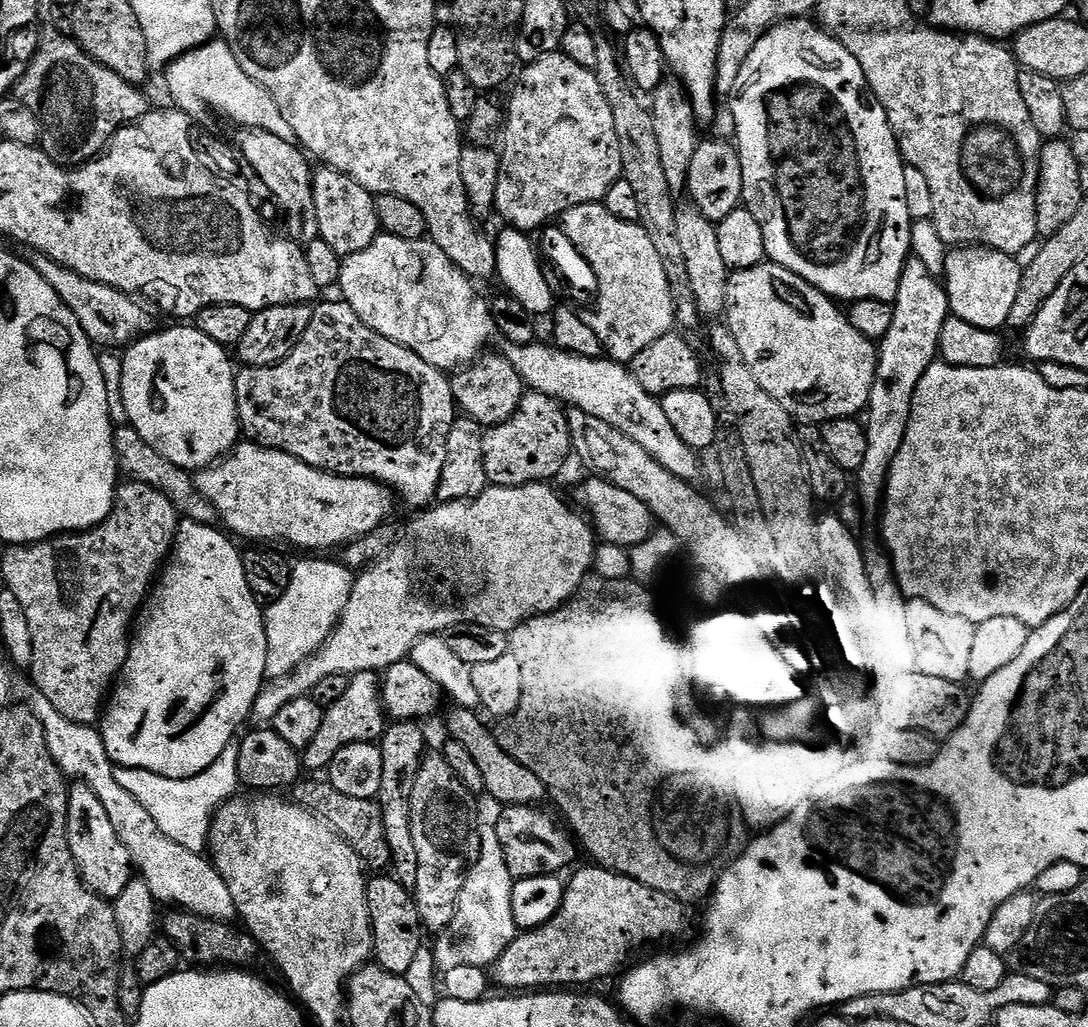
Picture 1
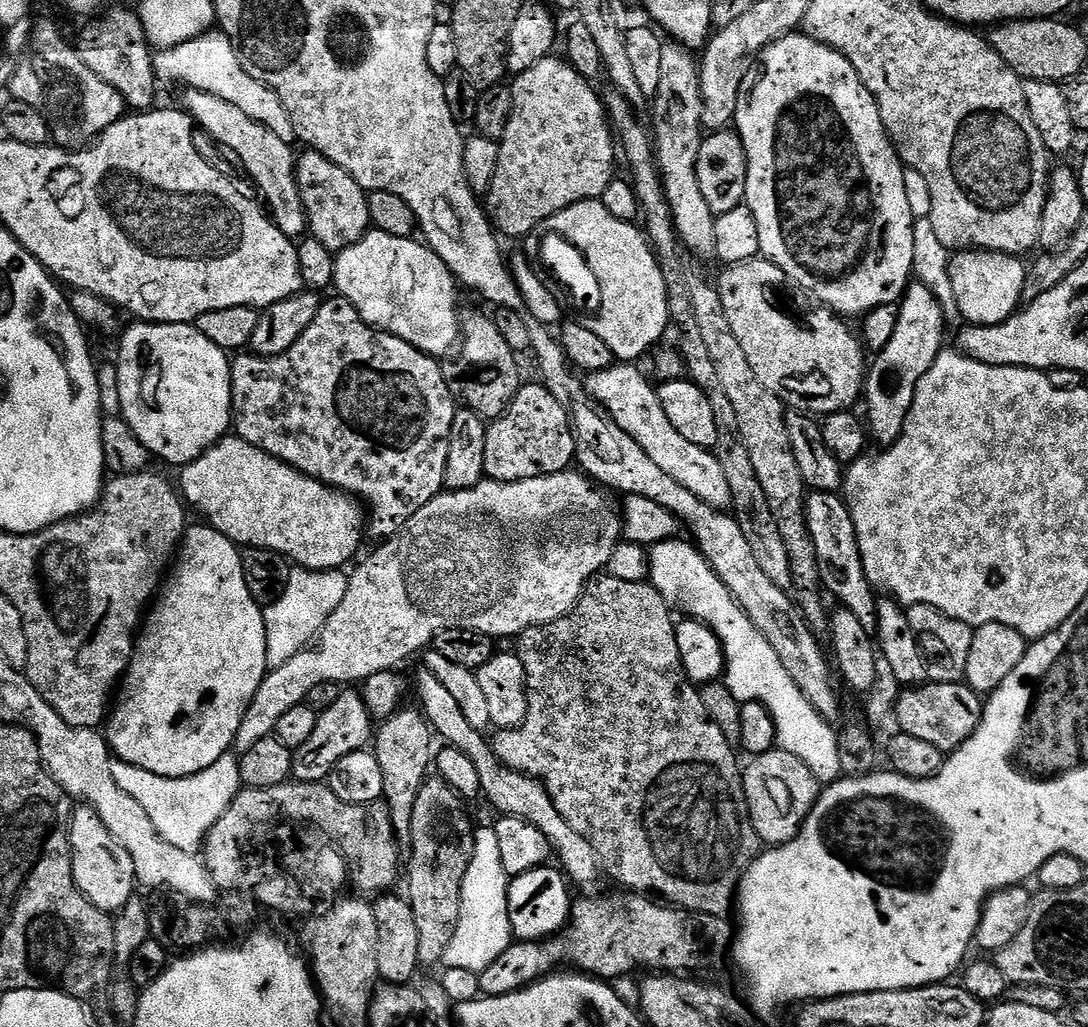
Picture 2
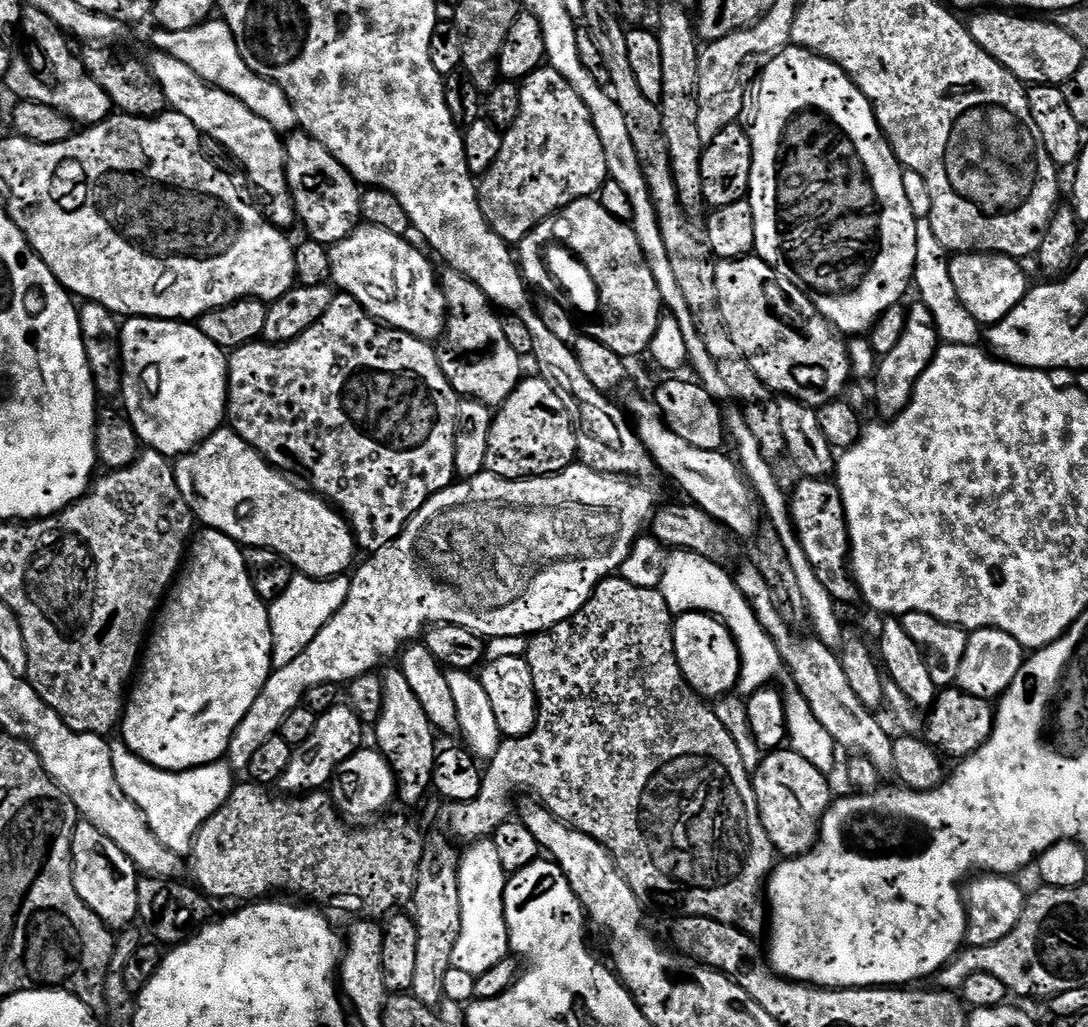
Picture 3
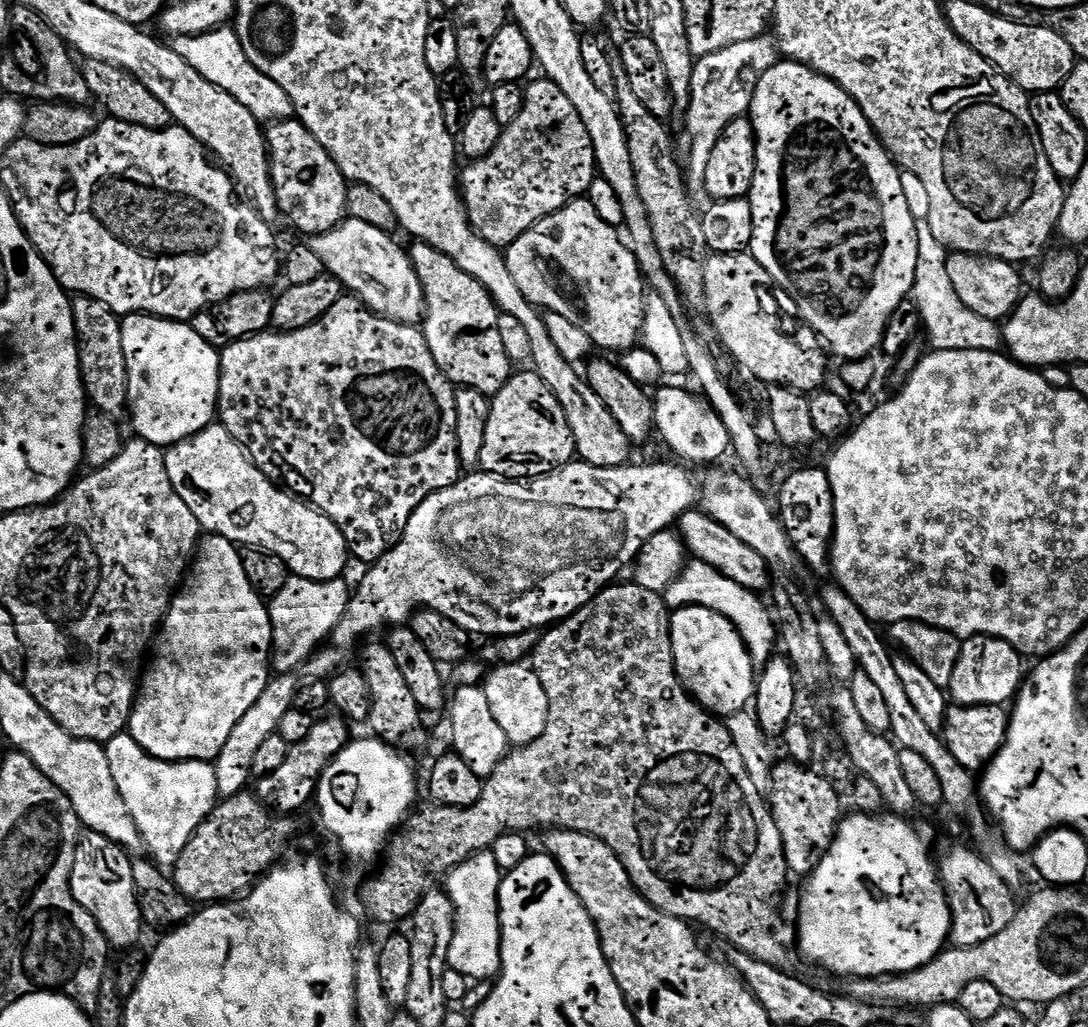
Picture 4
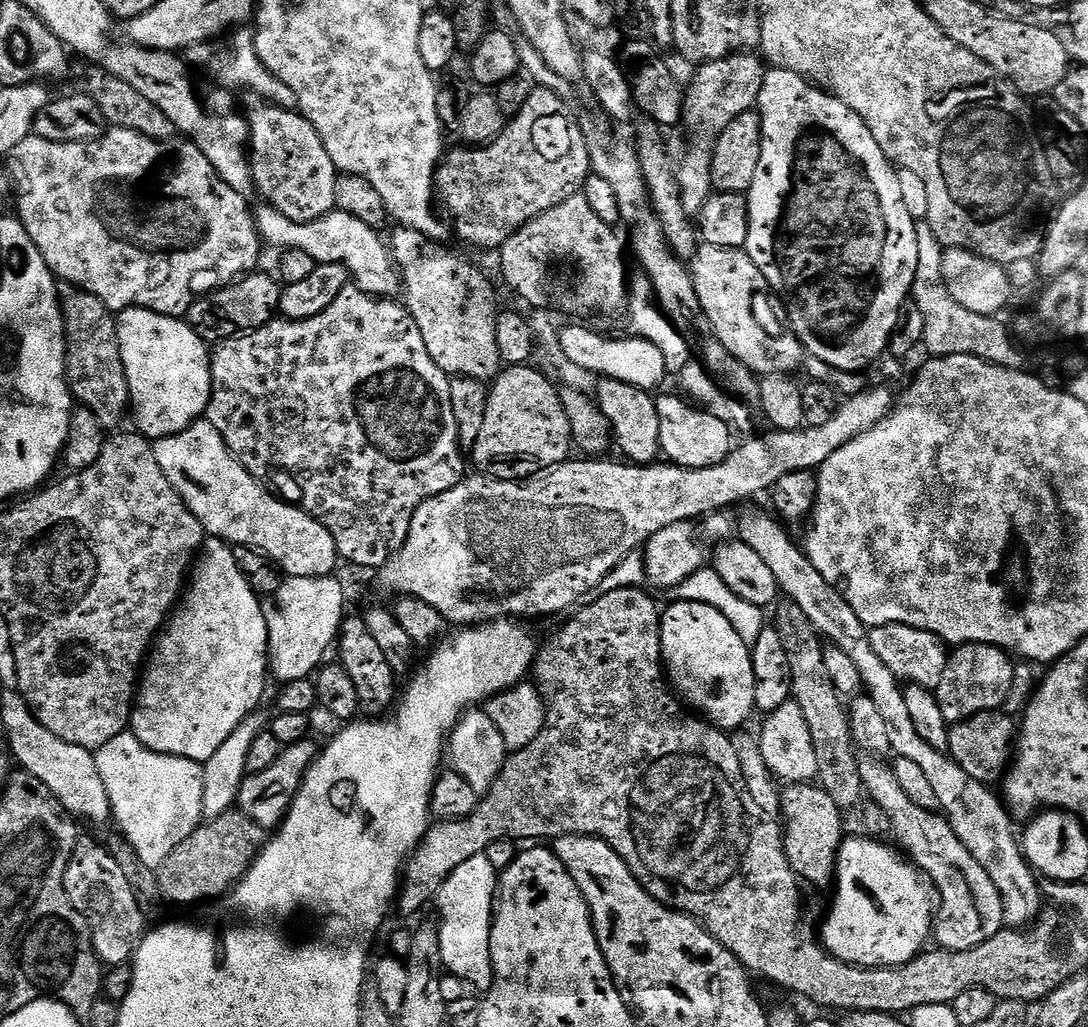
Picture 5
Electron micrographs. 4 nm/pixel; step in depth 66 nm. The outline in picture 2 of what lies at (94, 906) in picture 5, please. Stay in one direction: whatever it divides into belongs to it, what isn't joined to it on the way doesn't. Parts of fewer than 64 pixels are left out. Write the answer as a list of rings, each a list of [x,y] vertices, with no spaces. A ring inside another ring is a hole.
[[[80,804],[73,809],[68,837],[71,840],[72,877],[78,890],[82,890],[84,897],[92,900],[94,906],[98,906],[98,910],[109,914],[119,913],[135,897],[132,895],[136,890],[138,891],[134,862],[131,860],[130,854],[113,838],[103,820],[98,816],[97,810],[89,804]]]

